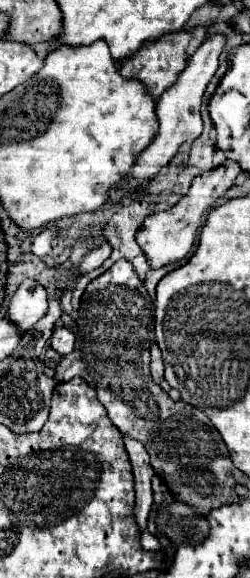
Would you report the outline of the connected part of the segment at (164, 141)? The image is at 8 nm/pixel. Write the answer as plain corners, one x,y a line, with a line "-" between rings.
222,33
208,35
202,41
202,45
188,57
186,67
180,71
176,83
162,93
162,97
158,99
158,105
156,105
156,115
160,121
158,137
148,145
146,151
140,153
134,167
130,169
130,173
124,175
124,179
110,191
110,203
120,203
124,199
126,189
136,189
144,181
152,179
164,165
168,165
174,159
174,155
178,153
178,147
184,141
194,141
202,133
202,117
200,117
202,95
204,95
212,75
218,69
218,55
224,49
224,43
226,43
226,35
222,35

